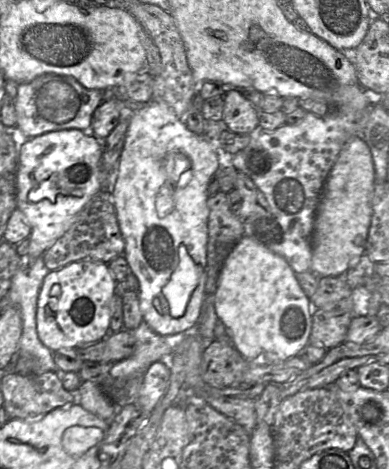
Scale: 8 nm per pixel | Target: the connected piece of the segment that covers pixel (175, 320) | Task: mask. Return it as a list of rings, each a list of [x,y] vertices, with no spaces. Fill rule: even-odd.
[[[150,101],[131,116],[111,196],[125,243],[123,256],[139,283],[138,299],[143,321],[159,335],[173,335],[197,327],[206,309],[208,184],[220,168],[213,143],[207,137],[191,132],[165,102]],[[178,153],[186,155],[191,162],[192,176],[185,187],[172,182]]]

